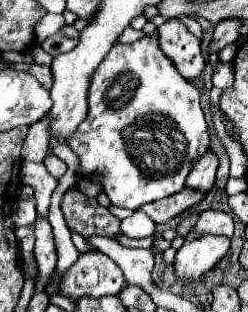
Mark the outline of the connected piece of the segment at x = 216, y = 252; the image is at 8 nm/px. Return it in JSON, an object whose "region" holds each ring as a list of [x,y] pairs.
{"region":[[[188,233],[174,259],[174,275],[178,283],[186,287],[198,287],[204,281],[206,273],[212,271],[228,253],[228,247],[228,237]]]}

